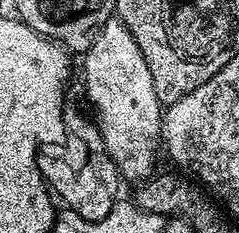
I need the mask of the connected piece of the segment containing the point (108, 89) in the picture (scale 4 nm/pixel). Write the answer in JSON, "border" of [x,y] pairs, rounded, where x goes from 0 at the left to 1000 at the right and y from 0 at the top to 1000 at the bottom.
{"border":[[[473,73],[418,129],[393,193],[377,193],[377,210],[347,223],[343,253],[351,253],[351,391],[418,489],[418,511],[410,506],[418,579],[477,708],[523,773],[632,768],[657,730],[653,644],[674,644],[678,631],[678,446],[661,433],[661,399],[644,399],[644,343],[628,335],[628,296],[611,296],[611,245],[594,245],[577,176],[561,176],[544,124],[527,124],[527,107],[502,94],[498,77]]]}

